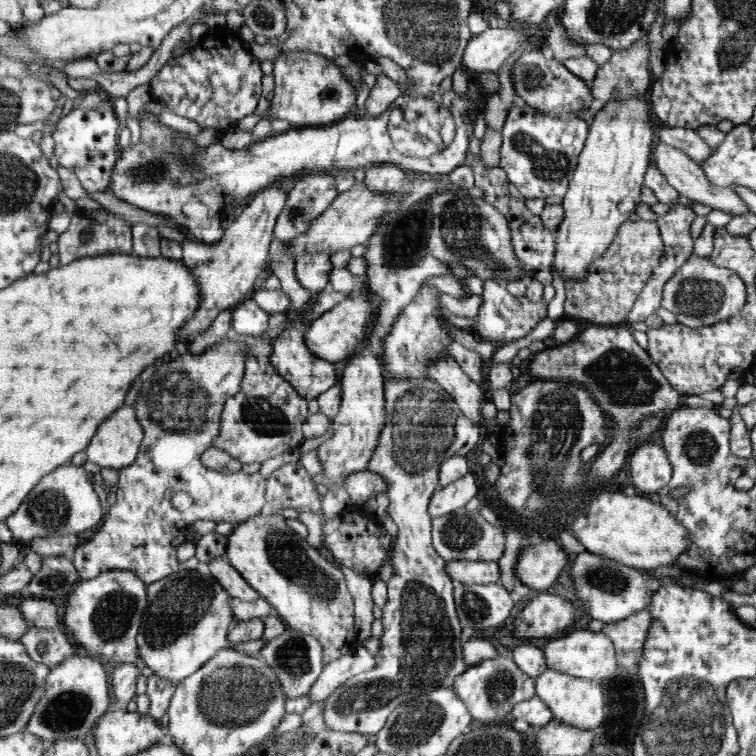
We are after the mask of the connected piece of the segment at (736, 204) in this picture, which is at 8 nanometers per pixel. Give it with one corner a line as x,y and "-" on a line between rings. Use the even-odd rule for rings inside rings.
659,140
654,144
651,162
656,163
658,169
662,171
667,181
679,192
680,196
686,196
691,201
706,204
712,210
722,210
726,214
730,212
732,218
744,216
744,214
751,212
750,207
740,199
740,195
732,187
717,187
710,184
704,170
702,170
702,166
693,161
688,154
684,154
680,148
674,148

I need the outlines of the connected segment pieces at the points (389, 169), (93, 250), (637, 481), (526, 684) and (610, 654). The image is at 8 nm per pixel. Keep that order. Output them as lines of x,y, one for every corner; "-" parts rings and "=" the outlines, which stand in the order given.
380,164
369,167
365,170
364,182
372,192
378,194
392,194
404,190
406,172
392,164
=
77,209
71,218
68,229
59,234
58,240
59,264
74,263
84,256
100,256
114,253
133,252
132,234
130,234
130,222
117,217
106,209
=
657,437
640,444
631,451
629,471
638,494
651,496
671,480
672,466
=
502,655
496,660
486,660
468,668
468,672
456,680
454,688
460,696
464,696
464,700
468,700
468,708
472,708
472,716
478,722
501,723
506,714
514,713
516,704
535,695
535,679
528,676
511,657
=
575,629
571,633
556,635
548,641
543,650
547,668
564,672
568,676
604,683
620,671
618,662
616,662
618,659
616,648
612,640
601,630
592,632
592,630

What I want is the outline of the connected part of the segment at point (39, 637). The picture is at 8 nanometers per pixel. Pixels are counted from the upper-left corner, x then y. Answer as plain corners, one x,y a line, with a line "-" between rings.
30,627
19,641
26,646
32,660
42,662
50,669
76,652
71,636
58,627

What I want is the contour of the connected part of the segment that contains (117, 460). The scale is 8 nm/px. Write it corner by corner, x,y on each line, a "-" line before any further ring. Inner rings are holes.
130,406
120,408
112,420
103,423
96,431
86,450
87,461
101,468
123,470
138,459
142,449
142,427
138,416

